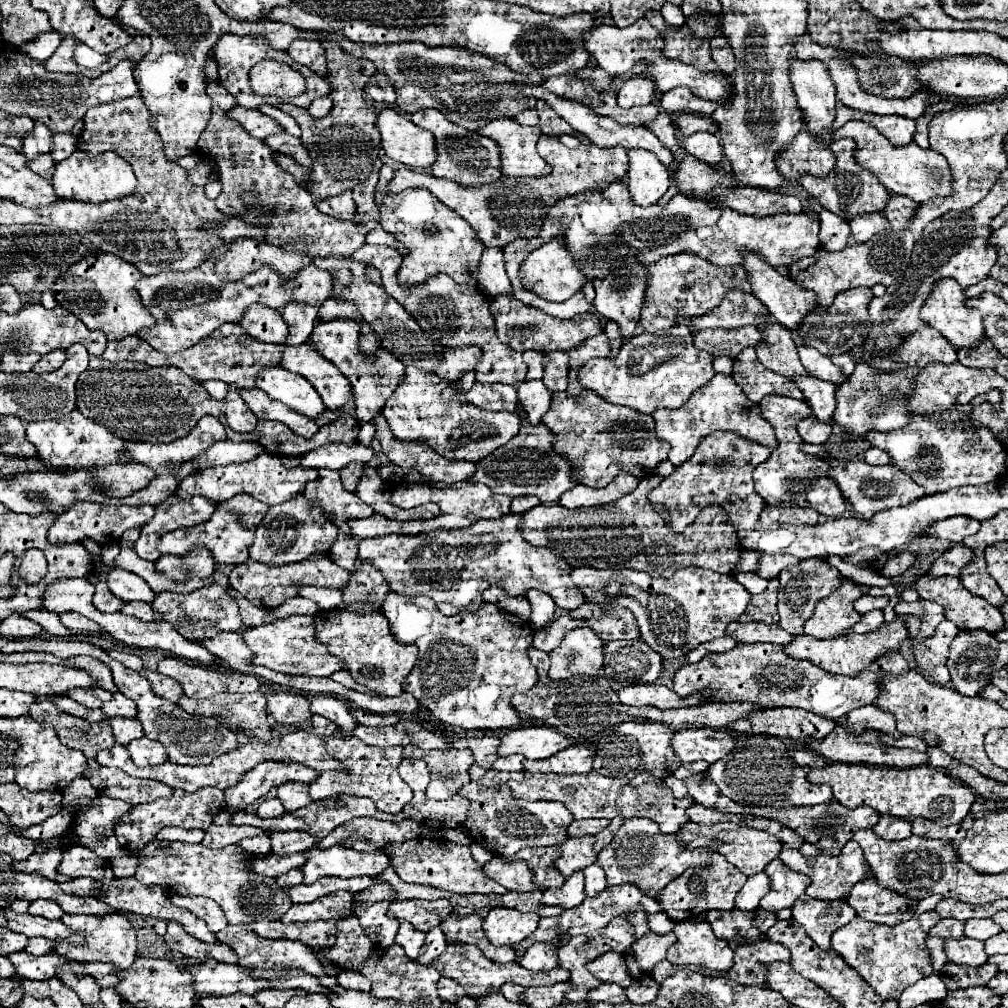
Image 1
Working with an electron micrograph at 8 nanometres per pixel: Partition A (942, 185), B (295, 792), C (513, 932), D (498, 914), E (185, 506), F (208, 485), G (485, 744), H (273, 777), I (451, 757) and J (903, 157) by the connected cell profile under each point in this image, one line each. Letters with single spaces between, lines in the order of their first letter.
A J
B
C D
E
F
G
H
I

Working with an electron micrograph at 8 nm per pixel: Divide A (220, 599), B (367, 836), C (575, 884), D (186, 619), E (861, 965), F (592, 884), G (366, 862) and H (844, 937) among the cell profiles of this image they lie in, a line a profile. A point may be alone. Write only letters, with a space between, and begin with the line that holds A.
A D
B
C
E H
F
G

